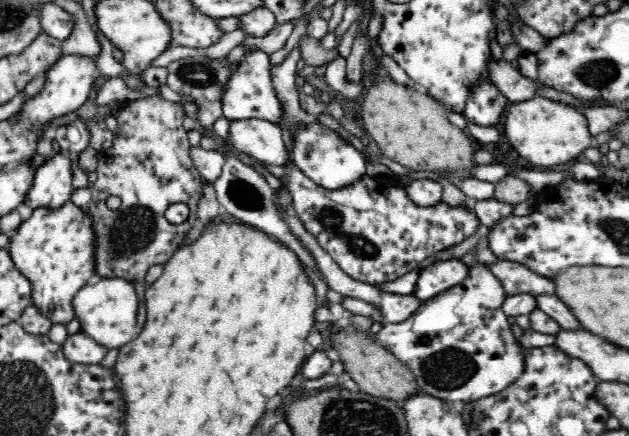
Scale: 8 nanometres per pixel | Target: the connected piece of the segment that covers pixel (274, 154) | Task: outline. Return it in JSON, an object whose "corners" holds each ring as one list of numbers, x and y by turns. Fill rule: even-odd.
{"corners":[[262,118,231,120,229,143,264,164,285,166,287,147,281,127]]}

